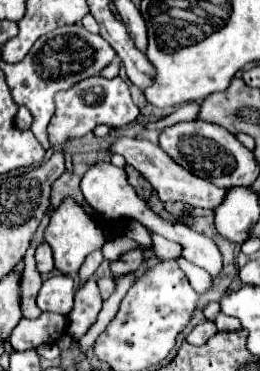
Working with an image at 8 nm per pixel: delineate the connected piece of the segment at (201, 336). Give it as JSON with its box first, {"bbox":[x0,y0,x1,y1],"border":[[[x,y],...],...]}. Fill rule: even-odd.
{"bbox":[186,321,218,345],"border":[[[204,321],[200,325],[196,325],[188,335],[186,335],[186,341],[192,343],[192,345],[204,345],[212,335],[216,335],[218,329],[214,325],[214,321]]]}

